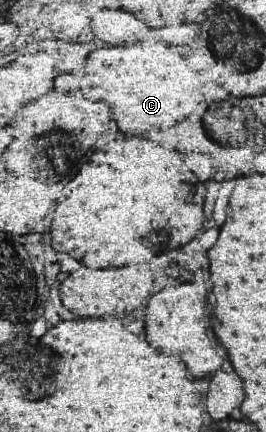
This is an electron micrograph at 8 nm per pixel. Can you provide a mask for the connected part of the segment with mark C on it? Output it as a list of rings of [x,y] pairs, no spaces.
[[[134,44],[134,46],[110,46],[104,50],[94,50],[86,64],[86,74],[82,76],[82,92],[90,100],[104,100],[112,106],[114,118],[120,128],[130,134],[146,134],[166,126],[176,126],[178,122],[194,116],[202,102],[202,80],[192,72],[186,60],[170,46],[158,44]]]

